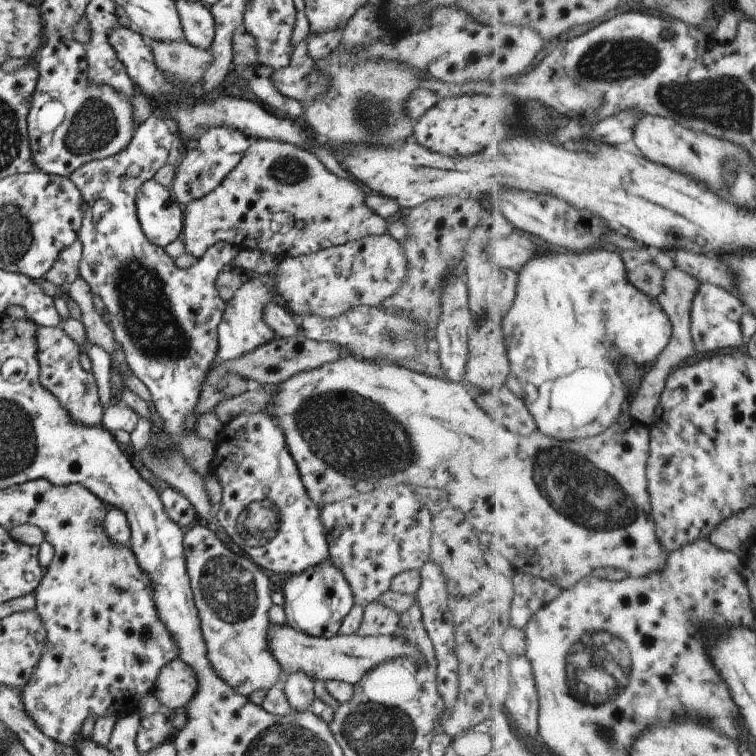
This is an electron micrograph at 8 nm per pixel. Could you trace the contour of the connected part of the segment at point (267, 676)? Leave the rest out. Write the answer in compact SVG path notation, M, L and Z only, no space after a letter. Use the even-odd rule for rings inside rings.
M198 523L184 534L184 558L212 670L242 696L276 686L282 667L268 648L272 584L256 563L229 551L216 534Z

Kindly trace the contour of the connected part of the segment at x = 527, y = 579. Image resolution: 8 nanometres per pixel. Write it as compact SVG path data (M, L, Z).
M512 574L515 581L515 599L513 600L512 624L525 630L528 623L542 608L552 604L562 591L556 582L540 578L533 574Z

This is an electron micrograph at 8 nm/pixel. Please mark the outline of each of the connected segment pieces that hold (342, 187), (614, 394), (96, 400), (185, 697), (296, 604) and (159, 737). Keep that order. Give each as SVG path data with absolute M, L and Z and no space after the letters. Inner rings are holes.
M253 139L240 162L232 168L218 188L183 206L184 250L199 259L215 242L228 242L239 250L260 250L280 260L314 254L359 238L383 235L387 230L387 220L380 218L366 206L364 198L368 192L356 180L342 180L332 174L325 163L320 162L309 150L275 140Z
M609 247L596 249L594 252L586 252L586 254L578 254L574 251L545 249L530 260L522 272L519 273L518 296L511 310L504 315L503 326L506 336L506 344L508 344L508 352L510 352L510 362L512 362L512 376L508 380L508 386L523 398L536 418L539 430L544 434L560 440L584 440L592 438L600 432L606 432L614 422L618 422L618 418L624 412L624 404L630 398L630 386L626 384L626 380L620 376L620 362L626 358L632 358L634 362L638 362L640 366L647 364L655 364L659 357L662 356L664 350L671 344L672 337L675 333L675 326L672 318L668 316L663 303L659 298L650 296L642 292L630 278L628 266L621 250L611 249Z
M38 326L36 332L36 352L40 364L40 384L50 394L58 398L62 408L70 414L76 424L82 426L102 425L103 406L93 372L80 362L80 347L60 327Z
M176 657L160 670L153 693L167 711L172 711L186 709L196 690L196 672L180 657Z
M330 558L312 569L289 576L281 593L284 596L287 625L313 637L330 638L338 635L341 622L355 605L350 584Z
M156 712L142 717L136 734L136 748L140 754L148 754L162 743L166 743L174 736L172 723L165 712Z

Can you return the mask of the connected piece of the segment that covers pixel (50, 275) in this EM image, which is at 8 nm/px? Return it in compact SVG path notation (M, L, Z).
M80 239L76 240L72 246L62 250L54 266L45 274L46 280L63 288L71 285L79 276L82 250Z

